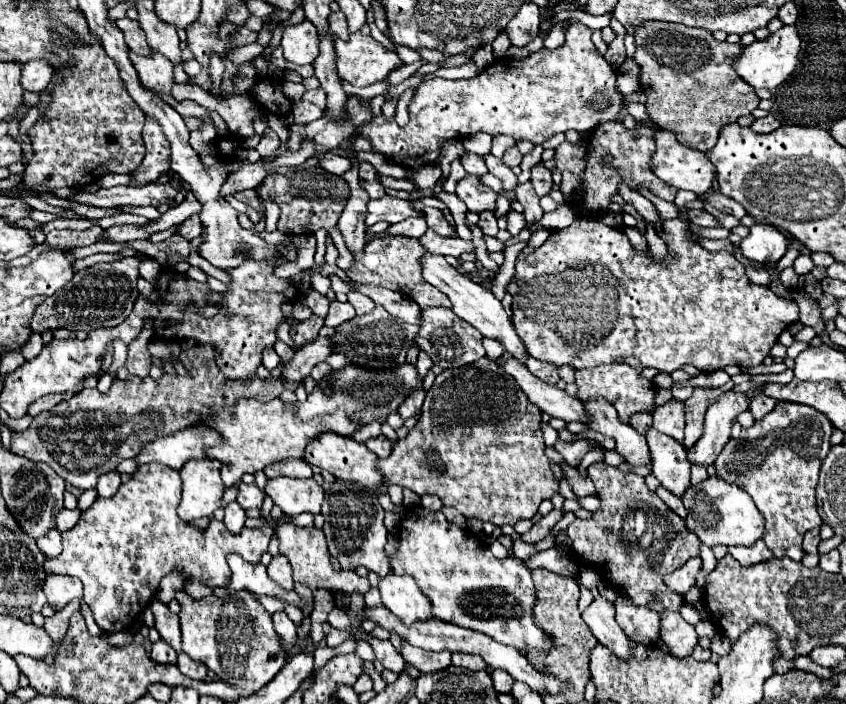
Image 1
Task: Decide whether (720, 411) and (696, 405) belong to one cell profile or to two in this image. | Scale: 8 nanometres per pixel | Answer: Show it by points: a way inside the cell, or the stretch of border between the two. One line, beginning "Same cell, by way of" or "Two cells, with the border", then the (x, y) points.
Two cells, with the border (688, 451), (704, 435), (704, 419), (709, 406), (715, 403), (726, 389)

